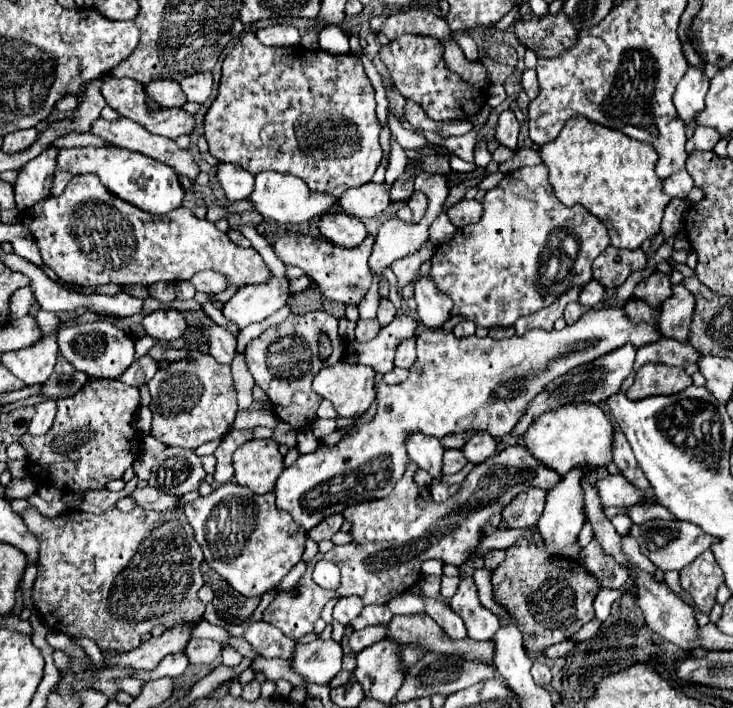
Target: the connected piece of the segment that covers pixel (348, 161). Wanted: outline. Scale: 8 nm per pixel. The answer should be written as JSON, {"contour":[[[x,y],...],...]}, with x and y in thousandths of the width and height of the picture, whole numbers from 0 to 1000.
{"contour":[[[337,45],[332,54],[323,56],[323,62],[315,68],[315,73],[304,85],[304,110],[299,121],[299,136],[288,147],[282,164],[280,164],[280,198],[285,201],[285,215],[299,223],[302,229],[315,229],[326,232],[329,237],[340,240],[342,246],[353,246],[362,240],[375,240],[386,246],[402,246],[419,257],[424,268],[432,271],[452,271],[457,280],[462,280],[473,266],[482,263],[495,263],[501,260],[514,234],[520,232],[520,206],[517,206],[517,189],[520,189],[520,175],[512,161],[512,138],[509,138],[509,121],[503,119],[503,110],[495,99],[492,82],[484,76],[449,76],[443,71],[424,71],[413,65],[394,65],[394,68],[370,68],[359,65],[345,45]]]}

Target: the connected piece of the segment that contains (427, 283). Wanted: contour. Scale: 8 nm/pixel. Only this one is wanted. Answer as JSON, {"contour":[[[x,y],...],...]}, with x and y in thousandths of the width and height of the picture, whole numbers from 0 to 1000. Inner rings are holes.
{"contour":[[[574,393],[566,401],[566,427],[569,446],[574,458],[585,466],[602,466],[604,458],[615,449],[618,424],[604,412],[596,412],[596,404],[585,393]]]}

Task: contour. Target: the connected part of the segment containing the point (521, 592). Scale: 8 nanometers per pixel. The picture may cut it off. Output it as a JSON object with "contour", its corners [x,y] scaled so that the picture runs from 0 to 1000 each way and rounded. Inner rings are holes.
{"contour":[[[697,771],[692,788],[673,805],[673,836],[678,847],[703,870],[722,921],[741,921],[744,915],[779,901],[809,870],[809,847],[820,825],[801,805],[782,808],[782,797],[765,788],[746,785],[733,771]]]}

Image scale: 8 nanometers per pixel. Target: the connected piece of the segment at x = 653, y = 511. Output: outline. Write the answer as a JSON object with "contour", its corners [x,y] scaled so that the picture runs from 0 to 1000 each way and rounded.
{"contour":[[[869,712],[869,715],[861,715],[861,718],[855,718],[855,729],[866,740],[877,740],[885,732],[910,732],[910,734],[918,732],[918,726],[910,718],[905,718],[902,712]]]}

